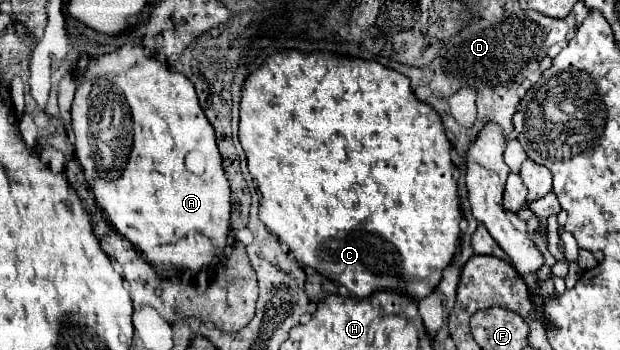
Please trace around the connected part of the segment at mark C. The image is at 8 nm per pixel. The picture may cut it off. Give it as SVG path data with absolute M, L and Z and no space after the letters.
M277 50L273 52L251 76L245 78L241 88L239 104L239 142L247 156L247 168L251 178L259 188L259 218L261 222L279 238L281 244L289 246L293 256L301 266L311 266L323 276L343 284L353 296L367 298L377 288L403 290L417 300L431 294L439 280L443 268L451 262L455 254L455 242L459 238L461 208L457 196L457 182L453 180L453 162L449 156L449 140L443 132L439 114L415 98L407 76L393 72L391 68L377 64L375 60L343 58L327 52L305 54L299 50Z

